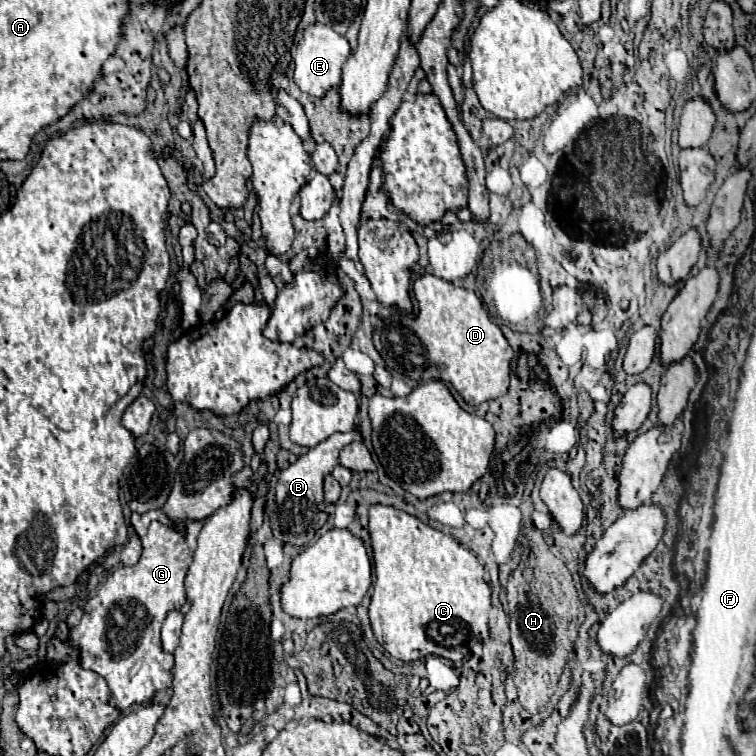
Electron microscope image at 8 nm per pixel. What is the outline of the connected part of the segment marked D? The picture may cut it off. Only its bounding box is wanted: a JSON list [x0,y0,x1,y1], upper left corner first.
[372,274,512,406]

